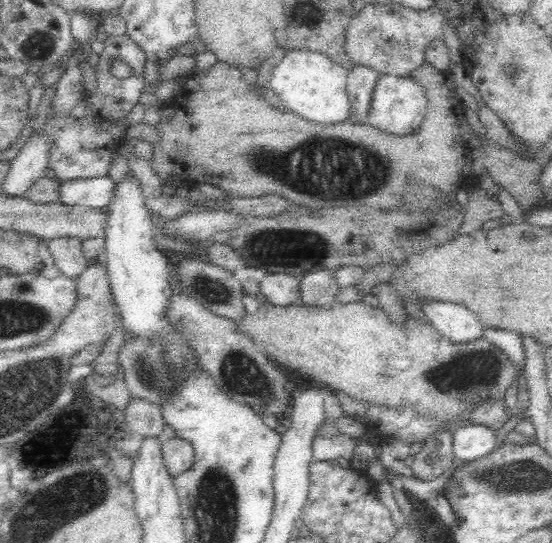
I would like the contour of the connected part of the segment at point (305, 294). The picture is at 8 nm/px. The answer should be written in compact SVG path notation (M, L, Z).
M326 270L316 274L309 273L301 280L302 297L299 303L306 305L330 305L334 303L334 293L339 285L334 273Z

